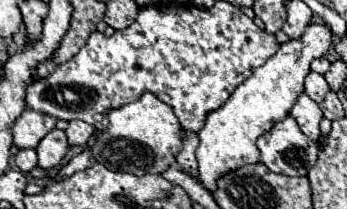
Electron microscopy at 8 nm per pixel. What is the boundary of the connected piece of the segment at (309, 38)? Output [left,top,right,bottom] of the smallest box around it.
[196,23,330,191]

